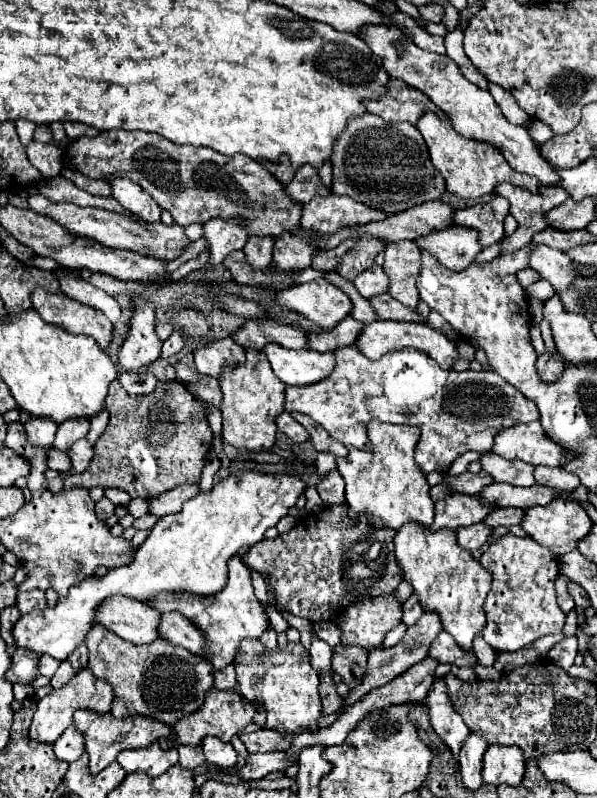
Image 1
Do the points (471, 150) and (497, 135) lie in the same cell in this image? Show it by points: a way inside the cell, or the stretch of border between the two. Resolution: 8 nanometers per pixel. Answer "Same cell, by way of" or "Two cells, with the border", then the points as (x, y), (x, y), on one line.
Two cells, with the border (454, 129), (468, 139), (491, 143), (496, 149), (500, 150), (500, 153), (508, 161)

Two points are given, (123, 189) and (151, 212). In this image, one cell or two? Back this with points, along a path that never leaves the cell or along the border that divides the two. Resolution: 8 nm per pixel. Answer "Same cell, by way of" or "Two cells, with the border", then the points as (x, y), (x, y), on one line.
Same cell, by way of (154, 209)

